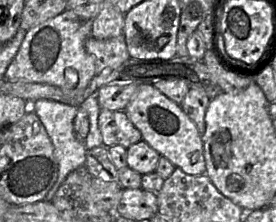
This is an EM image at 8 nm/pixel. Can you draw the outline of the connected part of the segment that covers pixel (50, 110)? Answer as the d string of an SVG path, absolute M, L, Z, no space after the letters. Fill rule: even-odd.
M40 99L32 101L30 108L45 127L58 163L56 182L45 199L50 201L69 173L86 164L87 149L83 142L77 139L73 126L78 107Z

